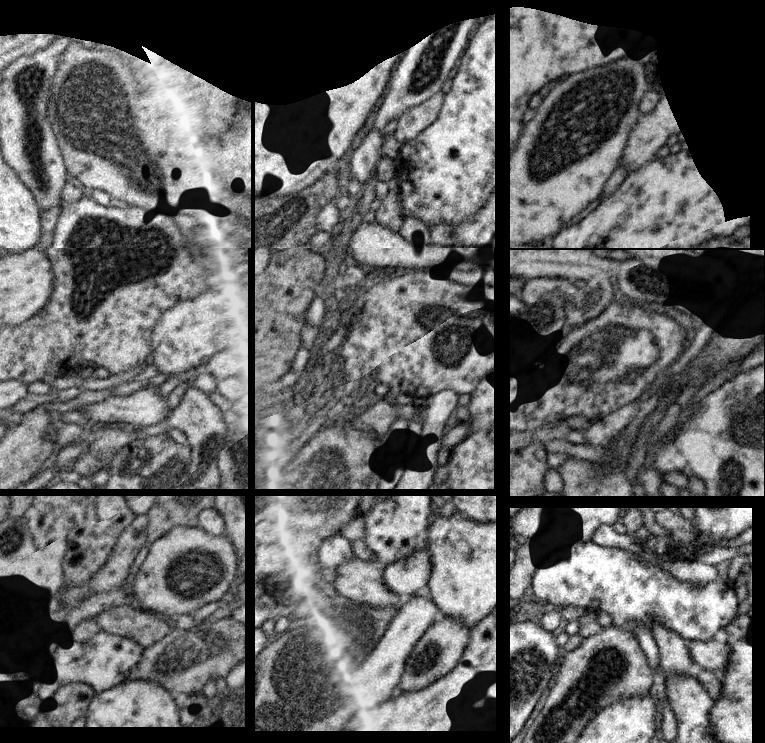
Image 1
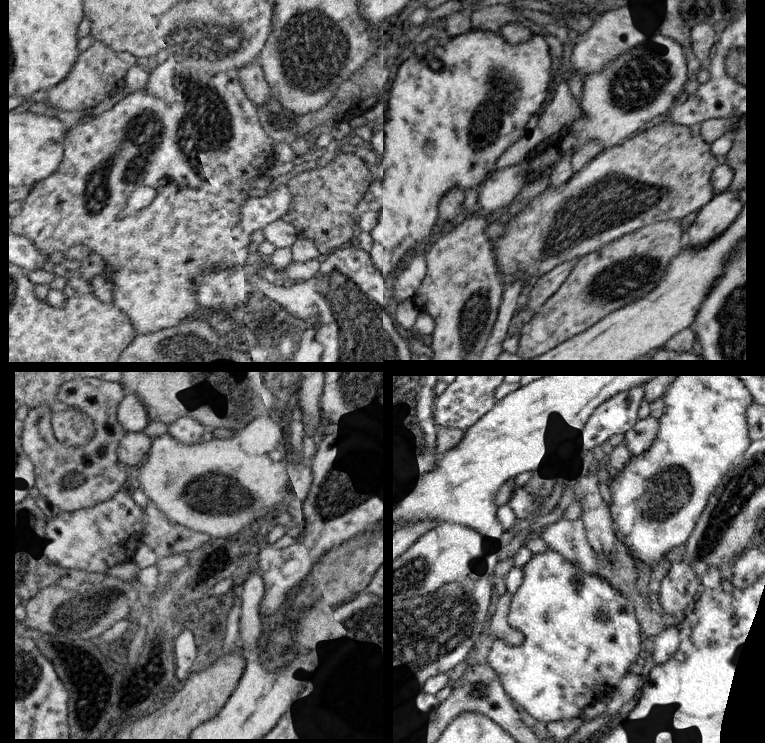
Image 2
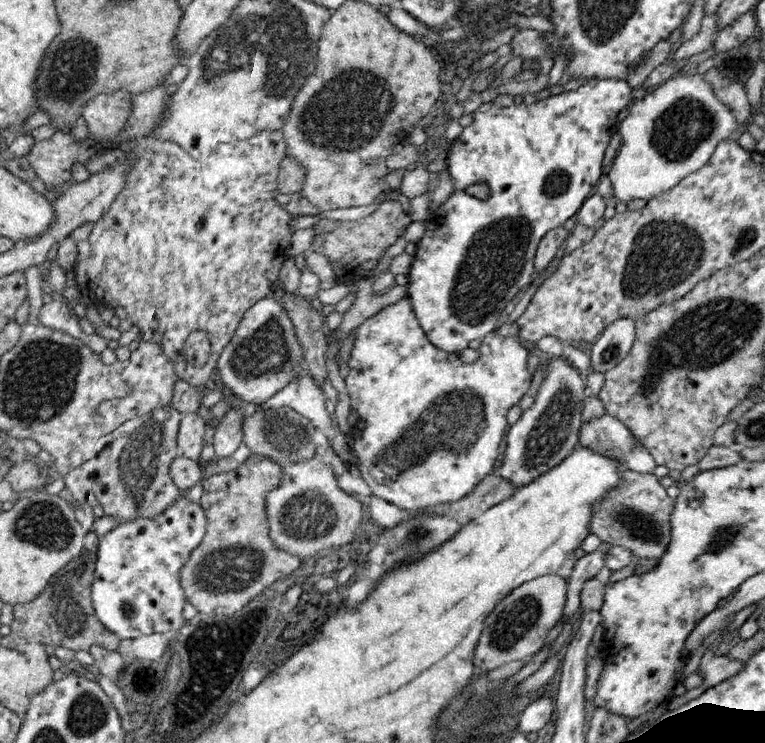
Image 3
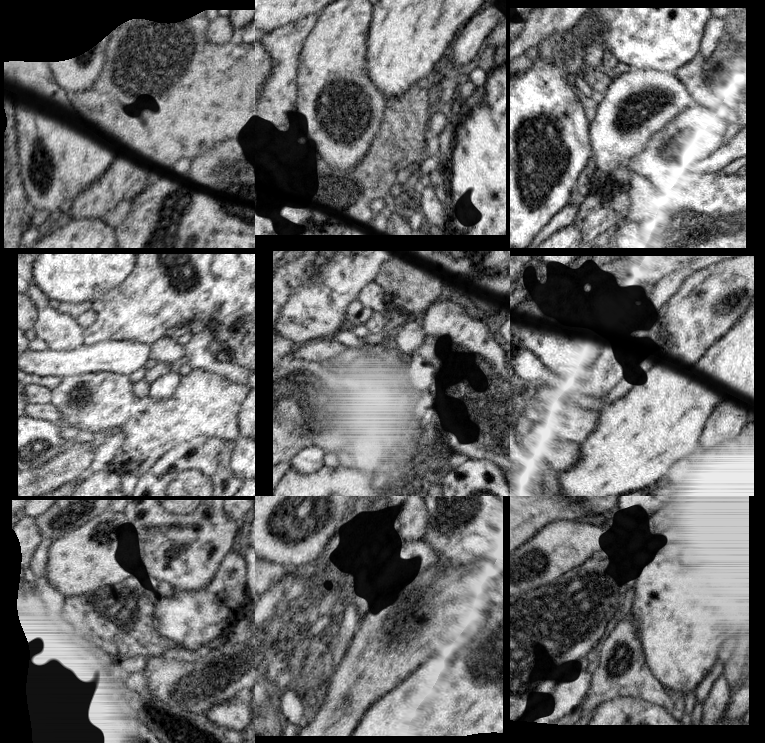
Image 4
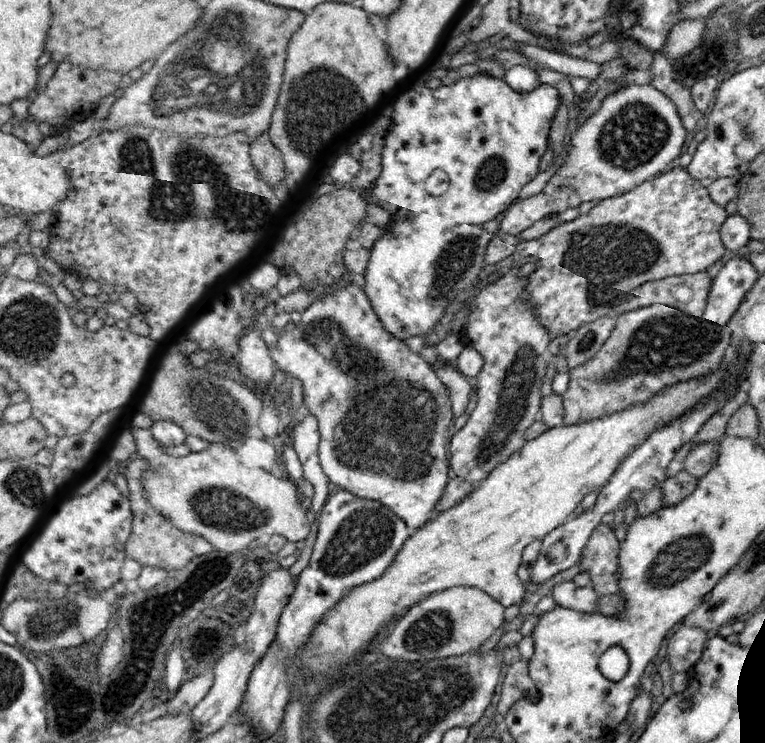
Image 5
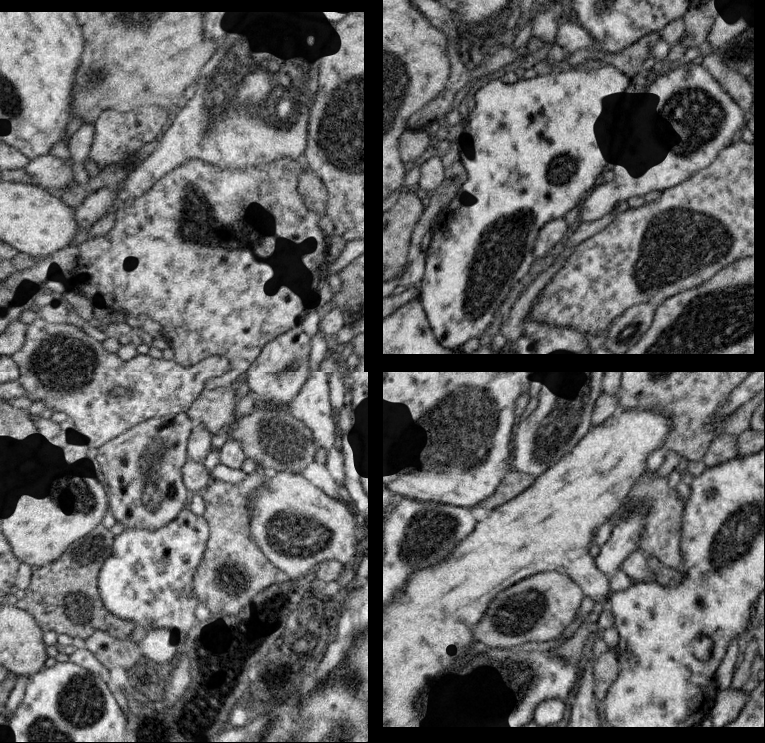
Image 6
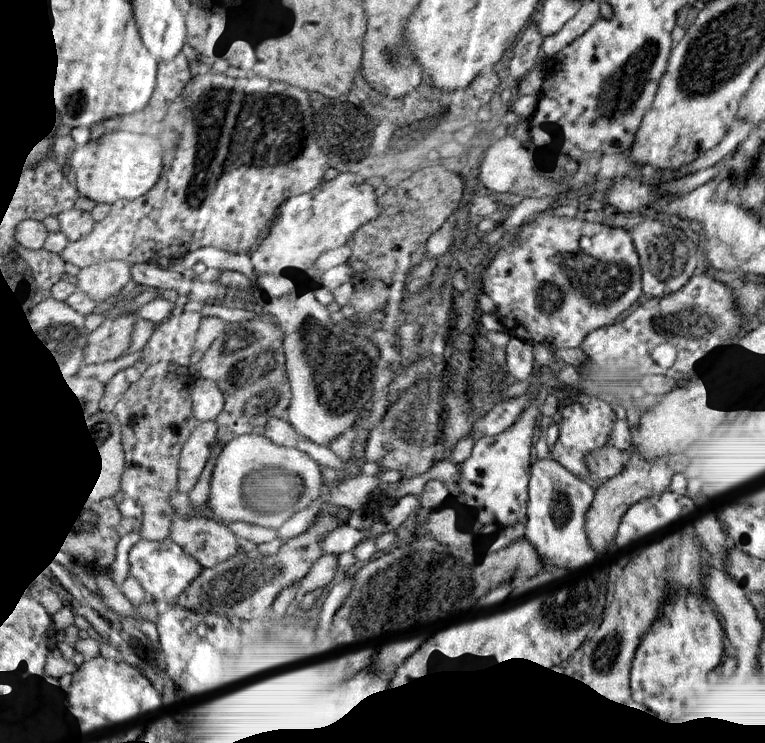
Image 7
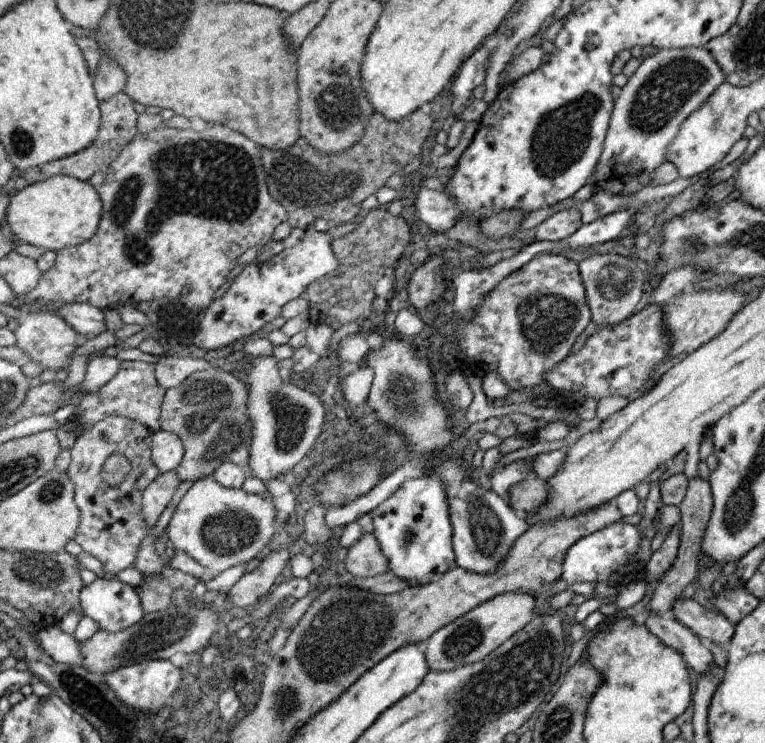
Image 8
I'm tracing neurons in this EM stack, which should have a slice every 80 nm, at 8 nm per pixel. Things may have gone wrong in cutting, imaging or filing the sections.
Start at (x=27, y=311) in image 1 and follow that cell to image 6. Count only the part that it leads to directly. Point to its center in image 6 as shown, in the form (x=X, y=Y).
(x=37, y=226)

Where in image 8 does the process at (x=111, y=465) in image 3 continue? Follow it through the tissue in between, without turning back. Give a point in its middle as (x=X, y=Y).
(x=111, y=526)

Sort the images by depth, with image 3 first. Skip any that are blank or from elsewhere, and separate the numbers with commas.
3, 6, 5, 2, 4, 8, 7, 1

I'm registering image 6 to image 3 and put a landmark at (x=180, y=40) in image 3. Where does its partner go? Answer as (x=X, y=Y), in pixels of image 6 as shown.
(x=196, y=47)

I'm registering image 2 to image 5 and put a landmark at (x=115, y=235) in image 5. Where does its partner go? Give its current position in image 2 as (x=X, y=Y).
(x=89, y=202)

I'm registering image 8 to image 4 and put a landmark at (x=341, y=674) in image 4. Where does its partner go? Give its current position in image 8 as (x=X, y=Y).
(x=276, y=675)

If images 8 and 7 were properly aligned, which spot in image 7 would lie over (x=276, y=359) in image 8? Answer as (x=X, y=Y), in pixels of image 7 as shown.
(x=319, y=308)

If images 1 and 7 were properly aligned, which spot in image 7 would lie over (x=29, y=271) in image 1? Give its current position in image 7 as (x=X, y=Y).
(x=149, y=152)

